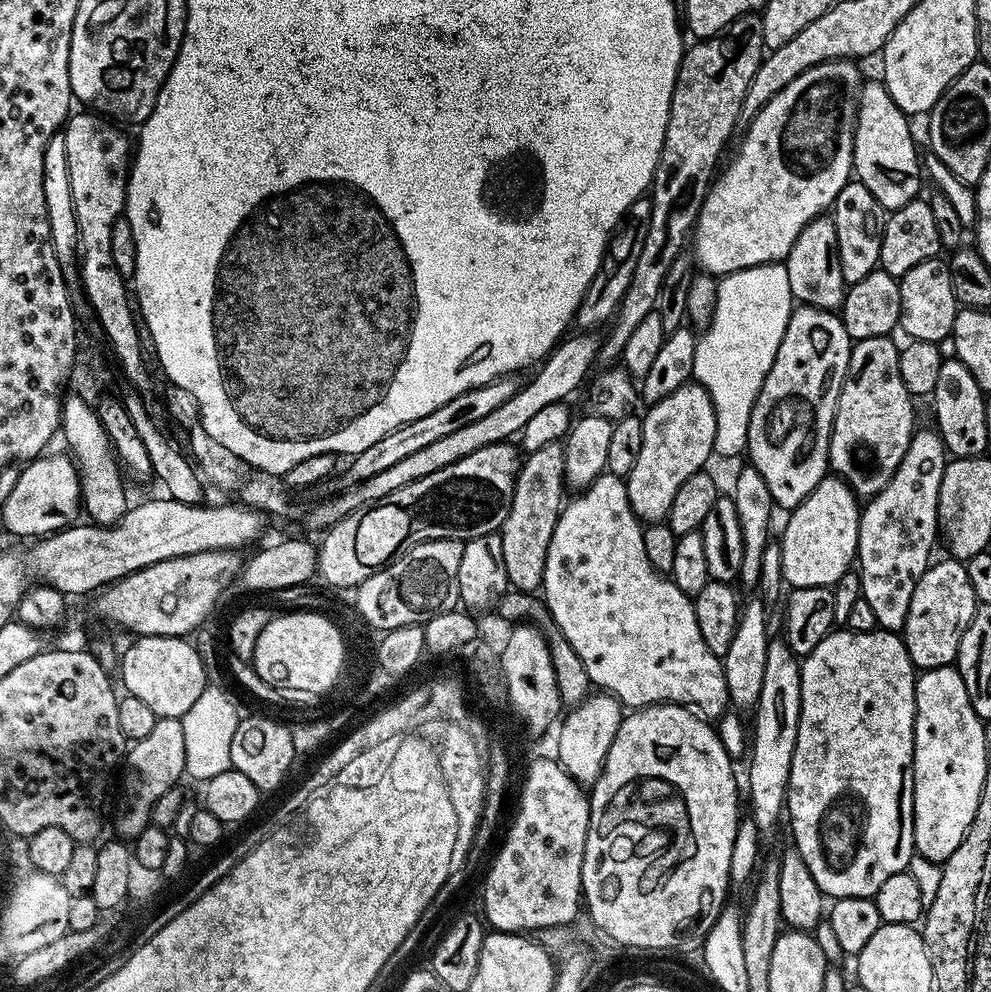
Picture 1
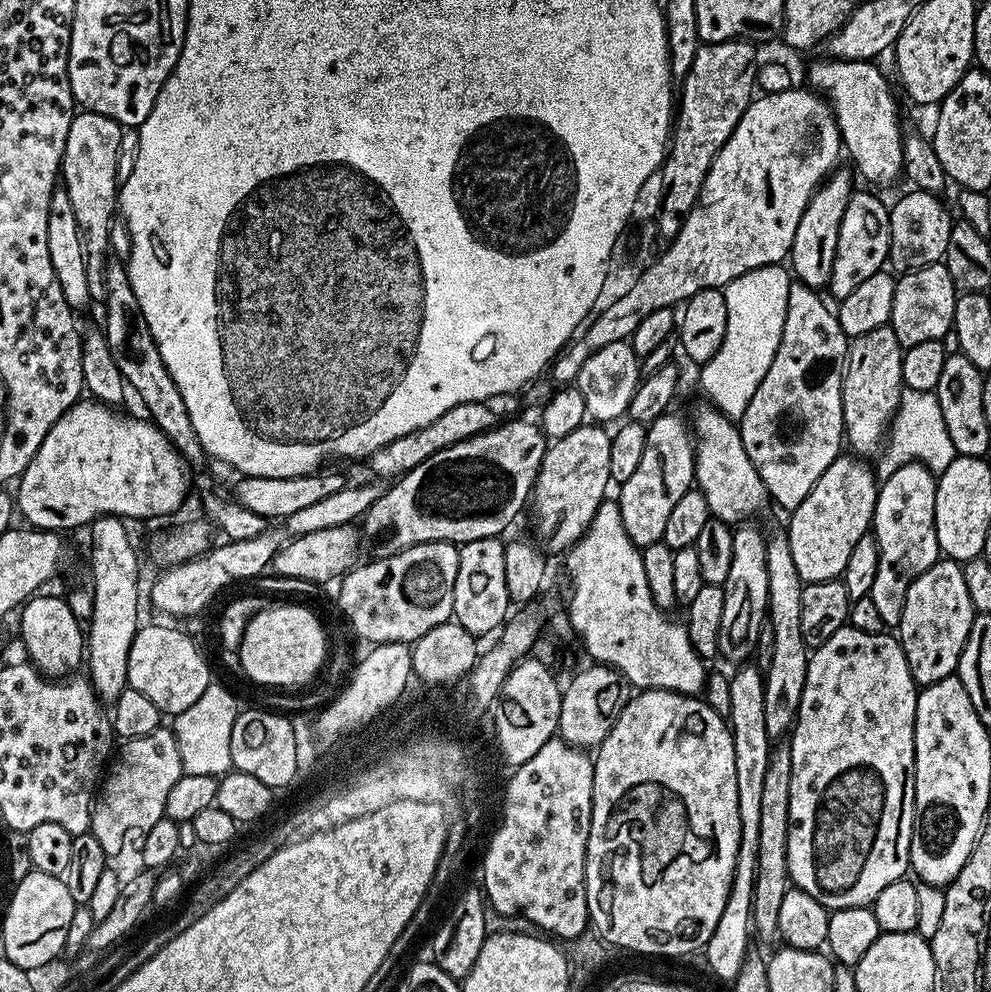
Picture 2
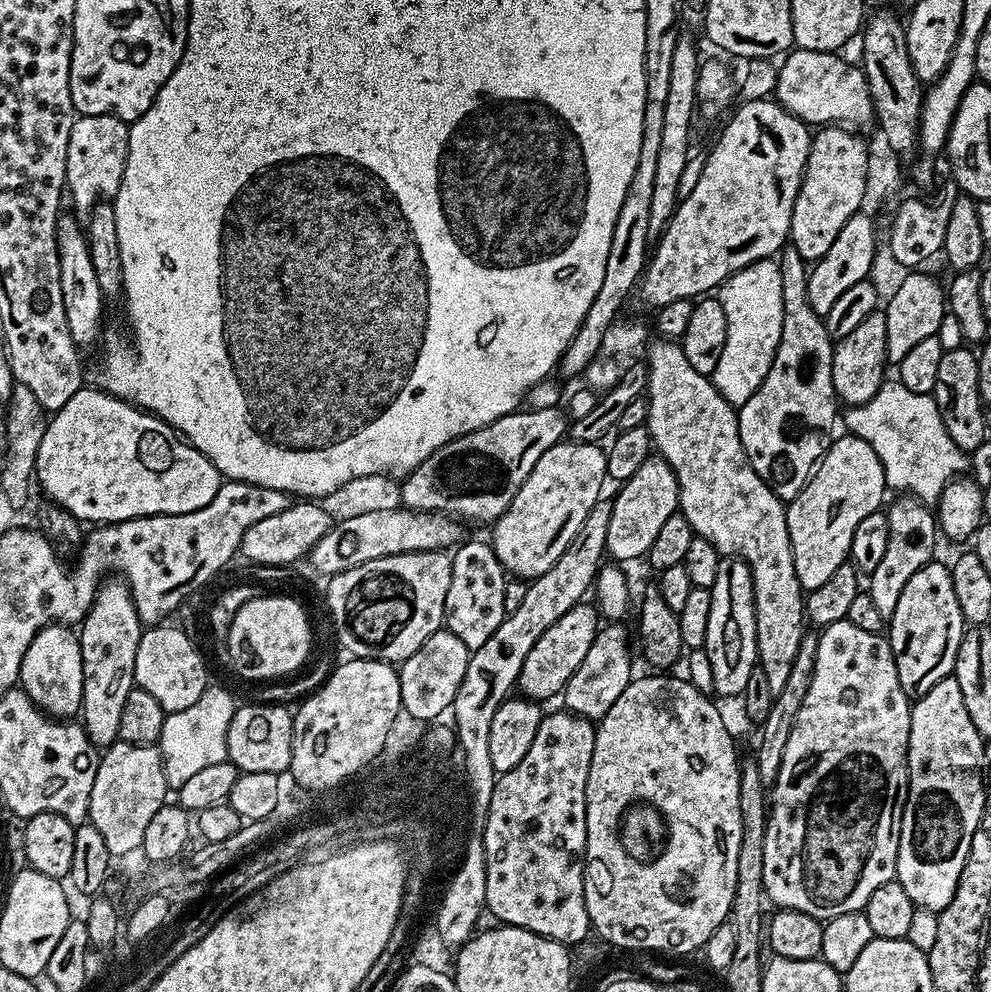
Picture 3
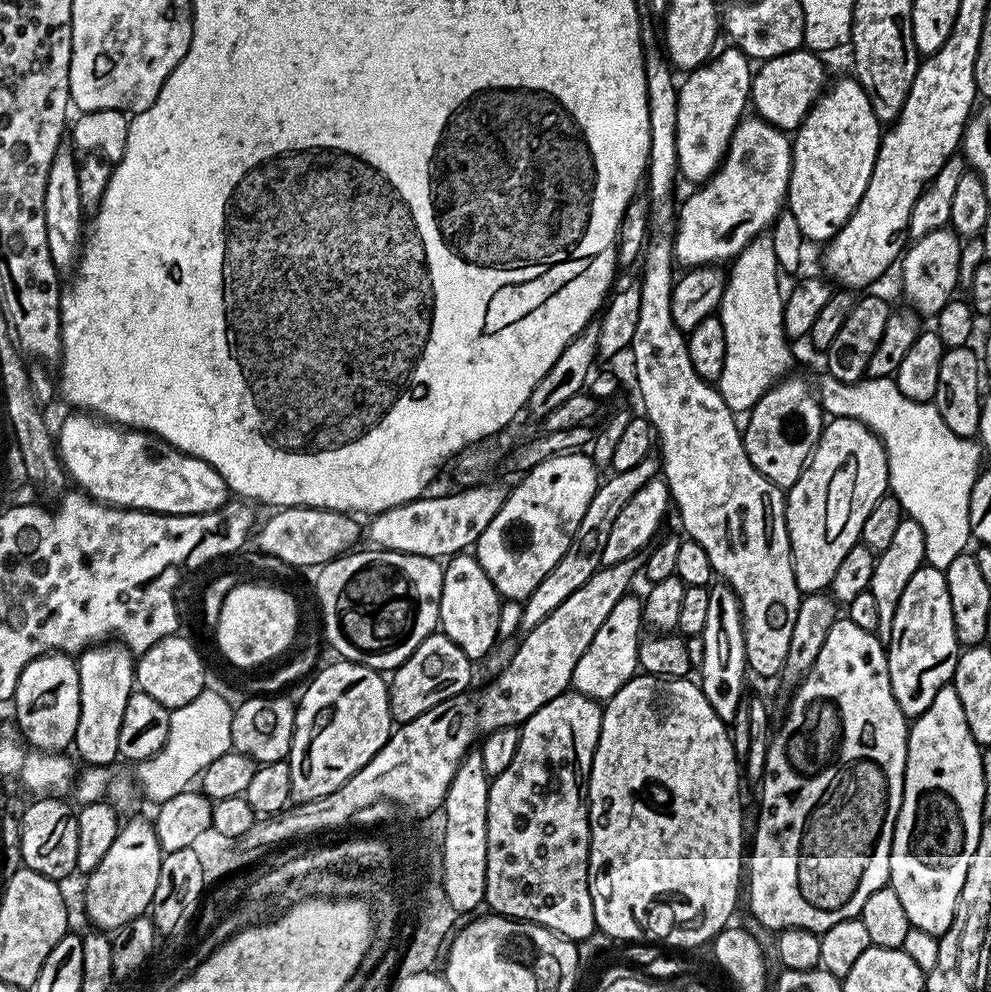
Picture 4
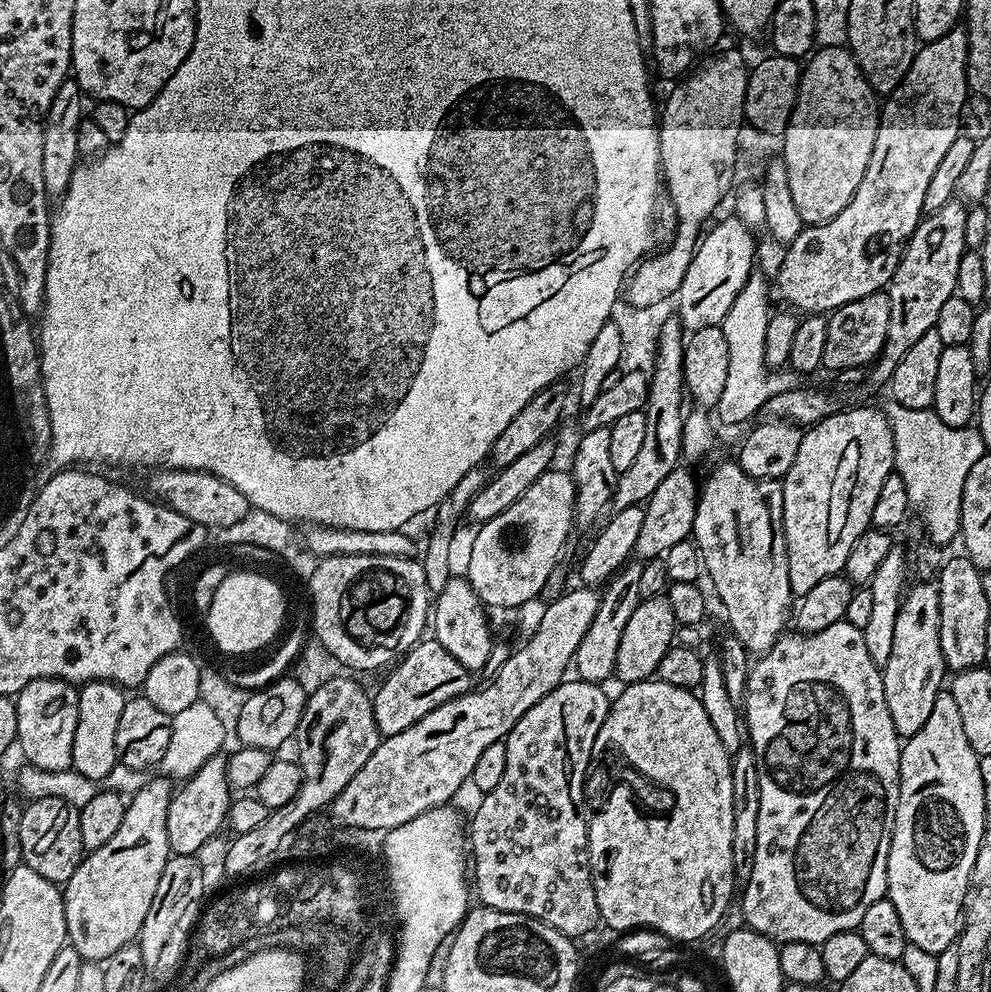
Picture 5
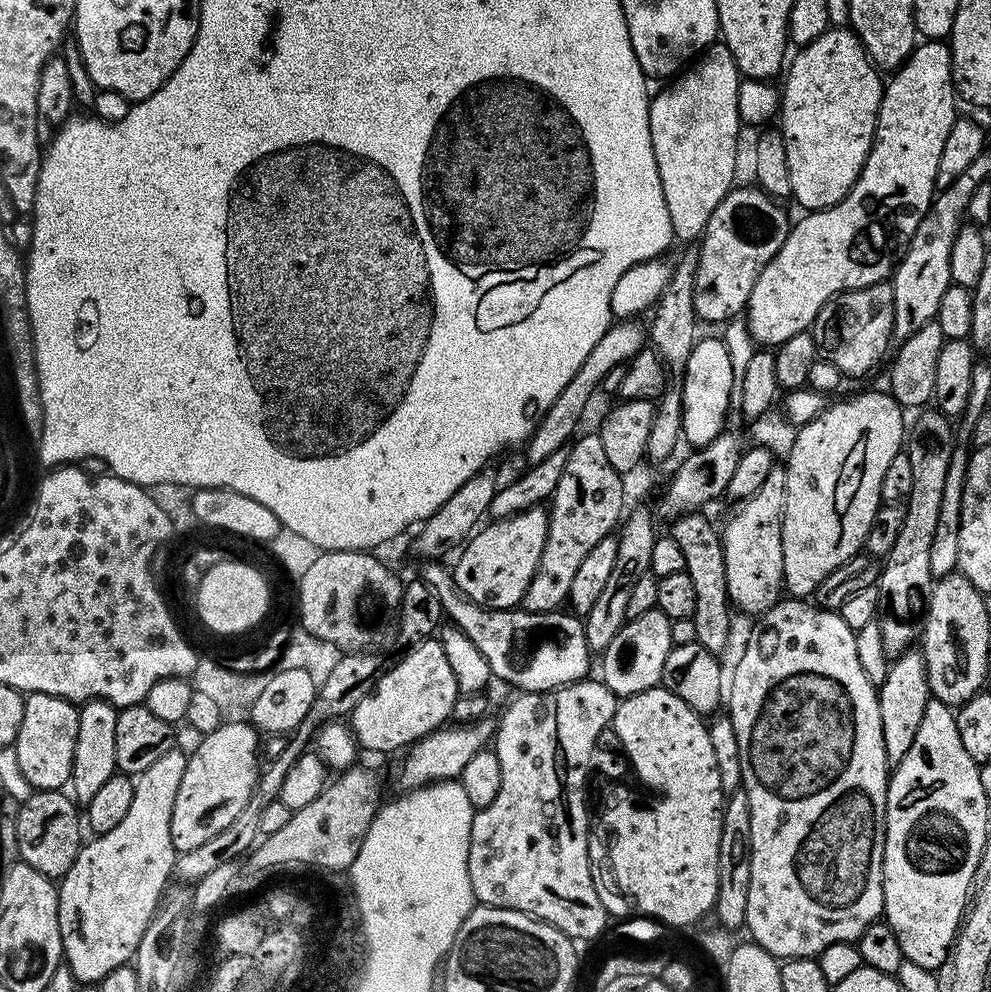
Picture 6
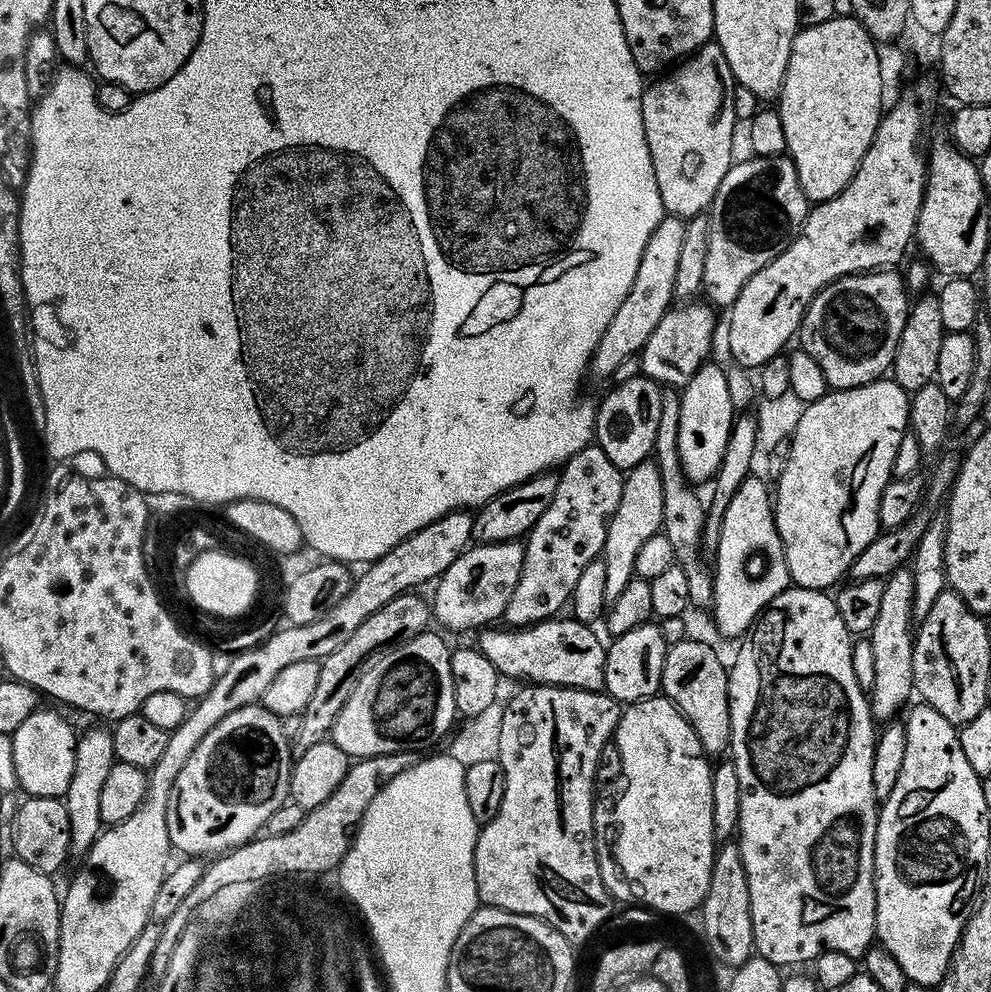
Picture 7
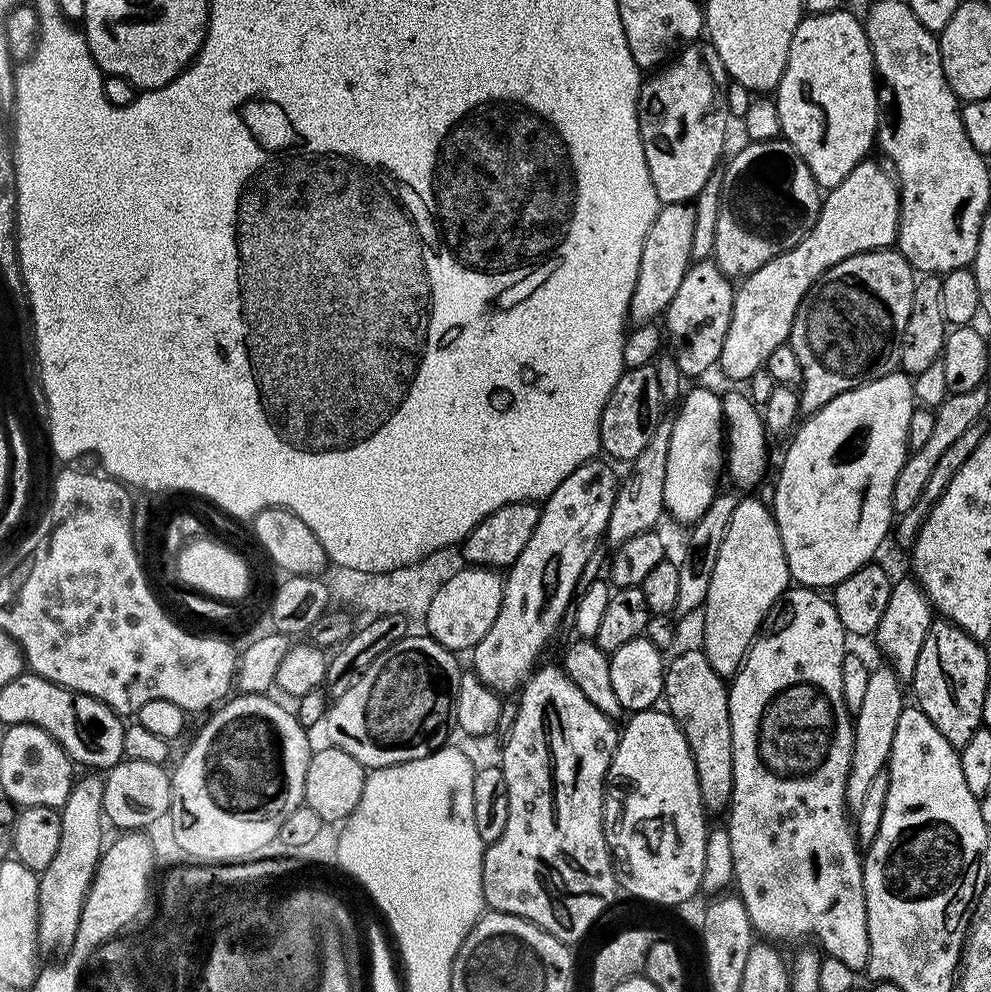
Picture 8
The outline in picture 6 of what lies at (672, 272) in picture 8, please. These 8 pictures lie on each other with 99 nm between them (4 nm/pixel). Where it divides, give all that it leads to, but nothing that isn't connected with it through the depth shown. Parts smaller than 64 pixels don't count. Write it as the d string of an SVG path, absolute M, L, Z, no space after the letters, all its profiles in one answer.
M636 322L613 323L608 332L602 334L598 346L594 346L594 350L590 350L590 354L586 354L586 362L582 362L578 374L574 374L574 378L570 378L570 382L566 382L566 390L562 390L562 394L558 394L558 398L554 398L552 405L540 417L536 431L528 438L526 449L528 448L527 463L529 465L542 462L542 458L550 458L550 454L554 454L554 450L565 447L577 435L576 427L579 426L580 419L583 418L584 411L587 410L588 403L592 400L592 395L595 392L597 394L606 374L619 364L627 365L633 356L639 354L645 344L645 329L643 332Z

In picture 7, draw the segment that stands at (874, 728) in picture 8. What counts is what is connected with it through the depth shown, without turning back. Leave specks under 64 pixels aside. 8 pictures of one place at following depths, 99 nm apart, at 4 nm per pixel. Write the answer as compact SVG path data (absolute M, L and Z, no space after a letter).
M907 567L897 569L884 580L878 618L875 619L870 633L874 650L874 686L870 689L870 703L872 719L876 722L891 721L895 717L892 715L900 707L903 709L909 703L908 695L911 697L914 692L912 686L914 682L912 594L912 574Z

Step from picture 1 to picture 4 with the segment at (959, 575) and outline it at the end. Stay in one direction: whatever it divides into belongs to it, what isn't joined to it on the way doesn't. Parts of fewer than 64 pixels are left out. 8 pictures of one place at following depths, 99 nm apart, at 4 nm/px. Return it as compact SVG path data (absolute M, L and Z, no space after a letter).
M922 566L906 582L906 590L898 598L898 610L894 610L892 628L886 633L886 651L894 702L898 702L904 716L920 716L934 702L934 694L951 685L962 651L954 630L954 610L950 610L950 590L943 571Z

